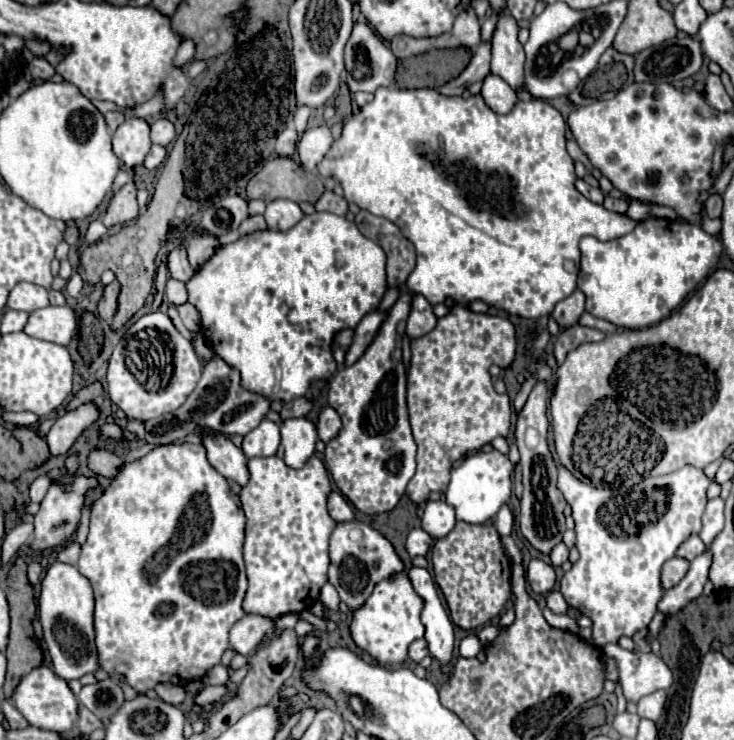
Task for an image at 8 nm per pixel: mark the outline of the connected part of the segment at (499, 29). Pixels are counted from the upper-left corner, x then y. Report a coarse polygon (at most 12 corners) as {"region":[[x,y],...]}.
{"region":[[502,10],[492,34],[492,74],[524,86],[518,22]]}

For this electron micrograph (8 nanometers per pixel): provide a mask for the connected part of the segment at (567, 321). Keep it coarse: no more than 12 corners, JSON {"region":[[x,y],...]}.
{"region":[[574,290],[556,304],[552,316],[560,328],[578,324],[586,296]]}

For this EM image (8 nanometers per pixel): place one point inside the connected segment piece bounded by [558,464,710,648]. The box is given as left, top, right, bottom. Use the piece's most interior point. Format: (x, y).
(624, 536)

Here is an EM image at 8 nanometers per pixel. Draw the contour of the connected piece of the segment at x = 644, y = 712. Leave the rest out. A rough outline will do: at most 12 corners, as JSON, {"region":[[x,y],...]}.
{"region":[[664,690],[638,702],[638,716],[658,722],[666,704]]}

